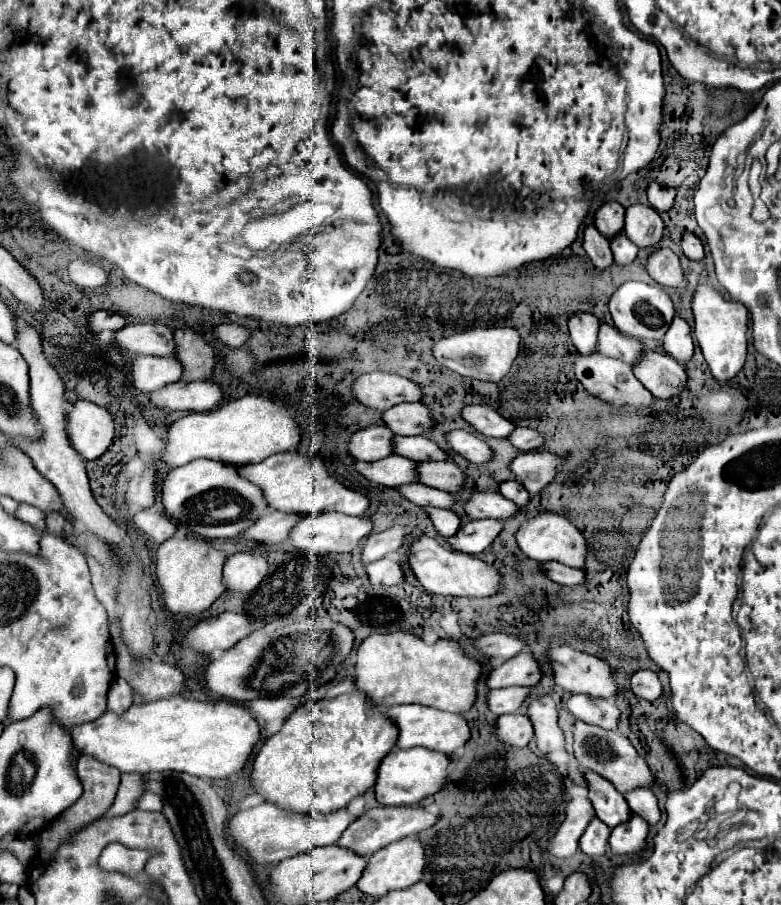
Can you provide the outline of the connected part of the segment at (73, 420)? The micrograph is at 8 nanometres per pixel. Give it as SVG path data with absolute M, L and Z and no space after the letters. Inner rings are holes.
M78 400L68 414L68 434L84 460L96 460L114 440L112 414L88 400Z

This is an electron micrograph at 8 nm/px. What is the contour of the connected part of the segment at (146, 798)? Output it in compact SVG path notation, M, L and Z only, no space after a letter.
M146 792L146 794L142 794L142 798L138 800L138 808L144 811L162 811L162 797L154 796L152 792Z

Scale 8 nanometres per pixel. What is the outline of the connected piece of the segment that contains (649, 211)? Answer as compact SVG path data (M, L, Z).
M634 204L626 208L624 232L638 248L658 246L664 236L664 228L666 228L664 220L652 206Z

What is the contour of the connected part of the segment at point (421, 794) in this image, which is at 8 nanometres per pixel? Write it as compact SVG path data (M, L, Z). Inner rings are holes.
M406 748L392 750L378 768L378 780L374 786L376 800L384 806L402 806L402 804L418 804L426 796L440 792L448 784L448 766L450 756L442 752L430 752L430 748Z

